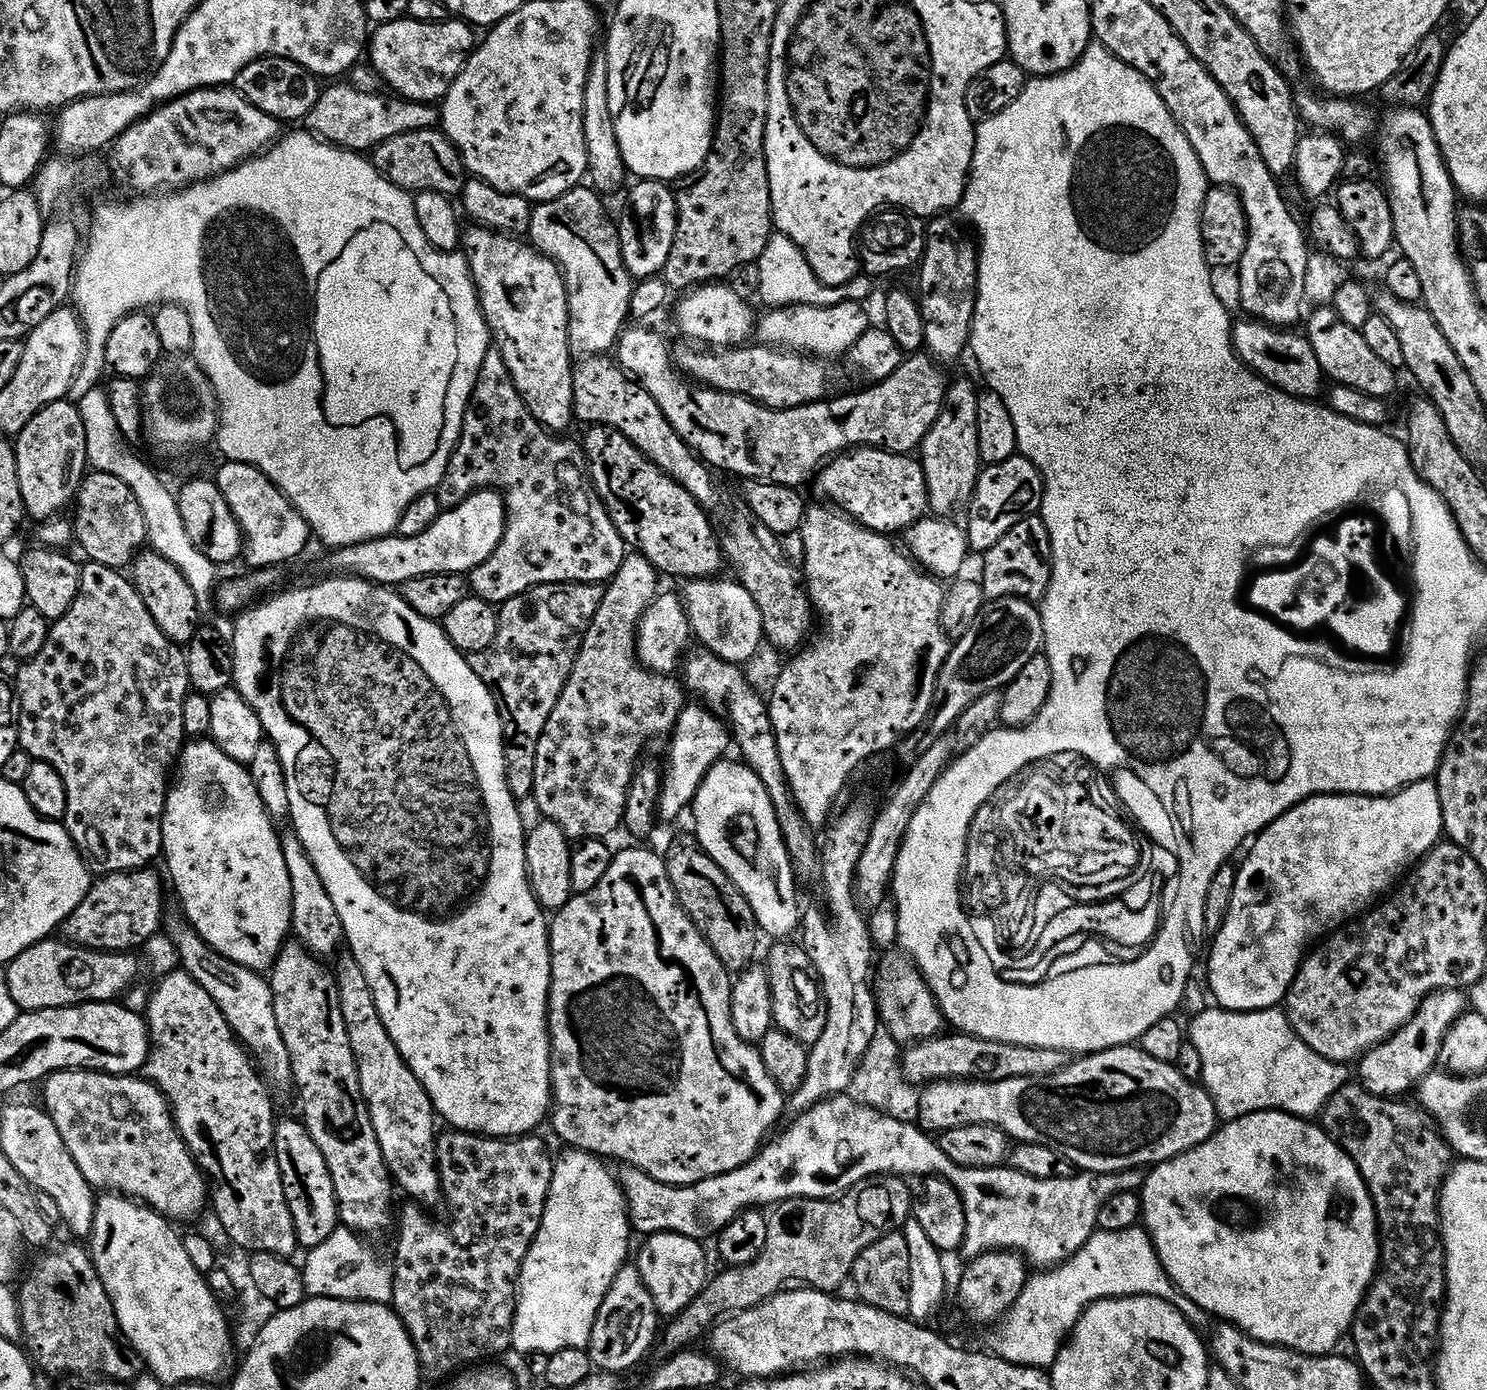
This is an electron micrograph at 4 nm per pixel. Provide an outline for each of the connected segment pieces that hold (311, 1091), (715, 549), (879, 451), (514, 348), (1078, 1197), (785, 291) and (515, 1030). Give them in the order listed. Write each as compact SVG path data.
M299 942L285 943L280 949L280 953L276 956L276 962L270 969L270 983L272 993L274 994L274 1018L278 1018L278 1030L282 1030L282 1042L286 1042L286 1050L290 1054L290 1062L292 1063L292 1079L291 1083L296 1084L296 1092L300 1095L300 1112L304 1129L310 1134L310 1138L314 1138L314 1146L318 1146L318 1150L322 1150L322 1158L326 1160L326 1170L330 1172L330 1178L334 1184L334 1194L336 1195L336 1210L338 1220L345 1228L351 1228L357 1234L365 1234L364 1232L380 1232L388 1222L388 1207L392 1204L392 1192L394 1193L394 1181L388 1174L388 1167L382 1158L382 1150L378 1146L378 1138L372 1129L372 1123L368 1117L368 1111L364 1105L364 1100L360 1096L360 1083L358 1082L358 1068L354 1052L350 1046L350 1038L346 1030L346 1022L342 1018L342 1010L338 1002L338 990L336 989L336 978L331 971L328 972L323 968L321 961L313 956L303 944Z
M592 426L587 429L588 432L582 439L582 447L584 450L584 459L588 462L588 475L592 478L592 486L600 495L600 503L604 506L604 511L612 520L612 524L618 530L618 534L623 538L625 545L629 549L635 550L639 555L645 556L649 562L656 568L657 573L668 576L685 576L685 581L695 582L697 580L707 580L716 578L721 575L720 567L725 567L724 549L722 547L721 537L716 537L716 532L712 529L712 524L708 521L709 513L700 507L700 503L691 496L688 491L683 488L677 480L670 478L659 468L654 462L650 462L639 450L629 442L624 435L613 428L605 428L603 426Z
M854 448L850 452L842 452L839 456L833 456L815 477L814 485L816 484L816 492L820 495L817 497L850 514L872 532L903 533L930 512L924 465L919 459L912 459L916 458L908 454L886 452L882 448Z
M472 226L462 236L462 248L472 268L476 290L480 293L480 305L484 307L491 339L495 347L506 358L518 394L526 402L530 414L543 428L553 434L564 434L574 424L574 357L568 347L568 291L564 285L564 273L548 256L544 256L531 243L512 234L493 232L490 228Z
M847 1094L828 1097L799 1113L794 1119L792 1126L778 1140L770 1140L749 1163L743 1164L738 1170L711 1176L700 1183L658 1183L644 1171L623 1167L618 1174L618 1183L623 1190L631 1229L635 1233L642 1233L642 1236L660 1232L676 1233L704 1242L707 1241L706 1238L718 1235L725 1225L748 1209L756 1210L765 1208L764 1206L772 1208L786 1200L832 1199L872 1176L894 1175L907 1180L936 1177L948 1180L950 1186L960 1192L966 1214L966 1234L962 1249L965 1257L971 1258L997 1250L1019 1252L1029 1265L1037 1264L1037 1269L1047 1270L1070 1259L1097 1232L1098 1210L1106 1206L1106 1198L1114 1198L1114 1194L1123 1192L1134 1192L1144 1186L1145 1173L1139 1168L1129 1168L1126 1172L1078 1172L1066 1179L1030 1178L1007 1166L978 1168L975 1172L970 1166L957 1169L956 1164L942 1153L939 1143L919 1125L899 1121L870 1106L860 1105Z
M773 233L768 240L766 250L757 260L756 270L760 282L758 290L767 307L788 307L790 305L838 305L846 300L856 303L866 302L874 292L875 281L868 274L861 274L851 280L849 284L840 287L832 287L822 283L814 274L809 260L803 251L792 239L786 238L780 233Z
M332 574L329 580L316 580L313 584L304 584L301 588L292 588L289 592L277 591L259 602L243 609L235 617L236 629L230 632L230 647L232 650L232 683L238 694L256 711L264 727L264 734L271 740L278 750L278 758L282 758L282 770L286 774L286 794L290 794L291 827L302 842L310 862L314 862L314 870L318 870L318 878L322 878L322 886L326 886L326 894L330 894L330 902L334 902L334 910L338 910L338 918L344 927L344 940L347 951L362 966L362 974L366 974L366 982L370 982L370 990L374 994L374 1006L378 1006L378 1014L394 1042L394 1046L402 1054L406 1066L422 1082L426 1094L430 1098L437 1117L444 1120L449 1129L457 1132L473 1132L475 1136L499 1136L511 1138L513 1136L527 1136L535 1133L540 1123L547 1121L552 1106L552 1044L548 1038L548 994L552 985L552 951L548 945L550 920L539 902L534 898L532 887L528 881L528 867L526 866L526 850L524 841L526 833L522 821L518 816L518 804L515 796L510 794L510 786L506 782L506 754L504 753L504 723L500 712L496 708L496 699L492 692L474 674L468 664L465 653L459 652L444 633L443 623L422 618L415 610L400 597L395 587L382 584L371 584L368 580L359 580L357 576L342 576Z

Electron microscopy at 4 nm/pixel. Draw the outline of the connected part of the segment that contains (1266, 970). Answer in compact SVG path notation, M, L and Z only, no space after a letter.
M1435 779L1423 780L1387 796L1317 794L1308 800L1304 800L1298 806L1294 806L1286 814L1282 814L1282 818L1278 818L1251 841L1252 849L1250 849L1250 844L1247 849L1247 852L1249 851L1248 857L1245 858L1244 865L1239 865L1236 874L1234 898L1230 902L1230 910L1226 914L1226 922L1220 933L1211 937L1212 953L1208 956L1208 988L1212 991L1213 998L1216 999L1213 1001L1219 1007L1225 1008L1227 1012L1261 1012L1267 1008L1277 1007L1287 997L1300 965L1304 963L1313 945L1331 936L1332 933L1339 932L1341 928L1365 915L1381 897L1391 893L1397 887L1398 881L1409 869L1419 864L1437 844L1441 843L1443 836L1442 802L1440 801L1440 788L1436 785Z

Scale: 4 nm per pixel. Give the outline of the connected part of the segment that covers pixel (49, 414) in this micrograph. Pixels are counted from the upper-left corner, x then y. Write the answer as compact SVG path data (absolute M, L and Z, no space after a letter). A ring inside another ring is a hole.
M67 399L55 400L47 404L20 431L15 439L14 447L18 462L19 489L22 490L27 517L36 519L36 522L57 517L61 513L59 511L75 499L89 463L86 430L79 407Z

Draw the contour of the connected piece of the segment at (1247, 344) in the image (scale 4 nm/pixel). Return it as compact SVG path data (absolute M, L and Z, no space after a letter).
M1244 318L1241 324L1239 321L1233 327L1232 342L1241 360L1280 392L1297 396L1299 400L1315 401L1319 397L1316 395L1325 391L1326 377L1307 335L1300 333L1299 336L1296 330L1278 328L1275 324L1265 324L1255 318Z

